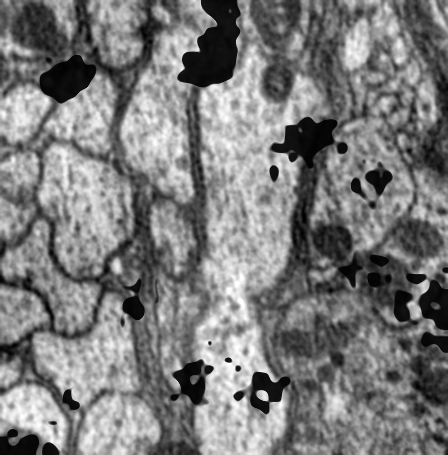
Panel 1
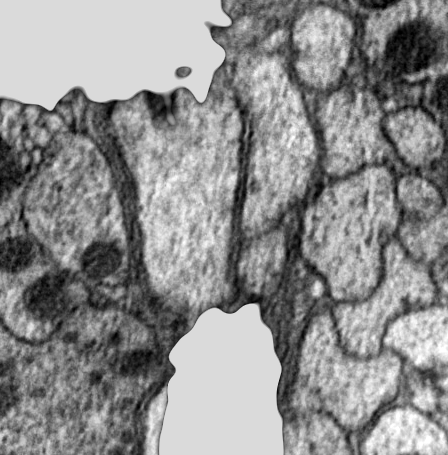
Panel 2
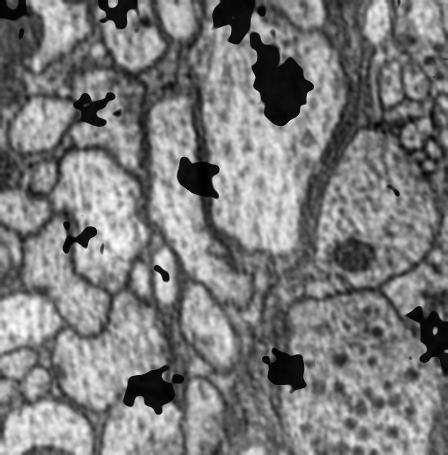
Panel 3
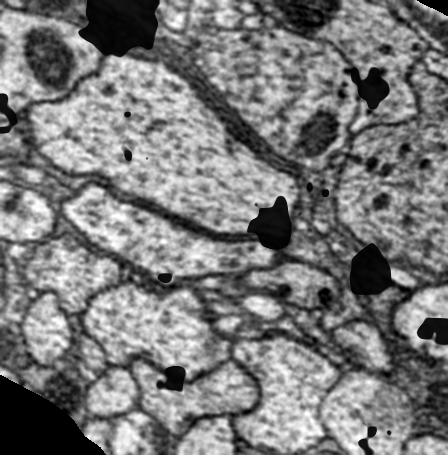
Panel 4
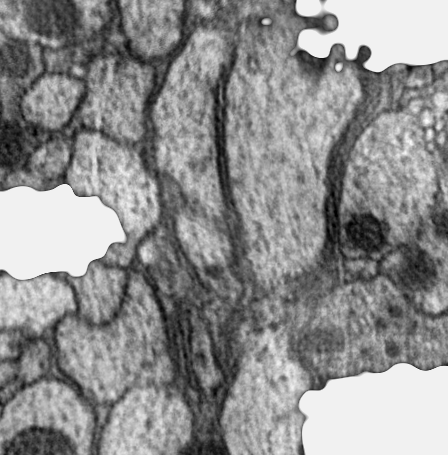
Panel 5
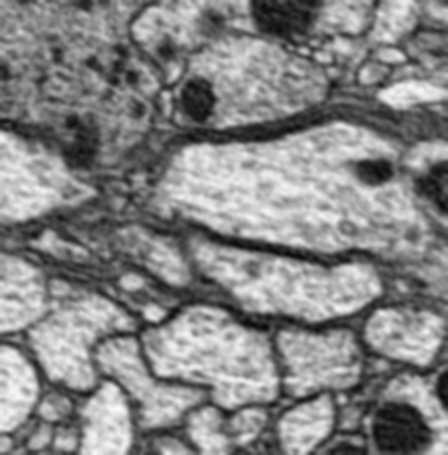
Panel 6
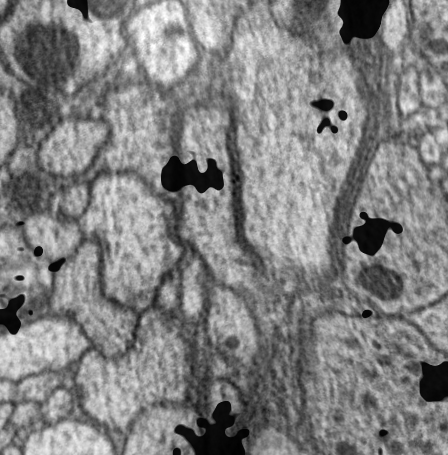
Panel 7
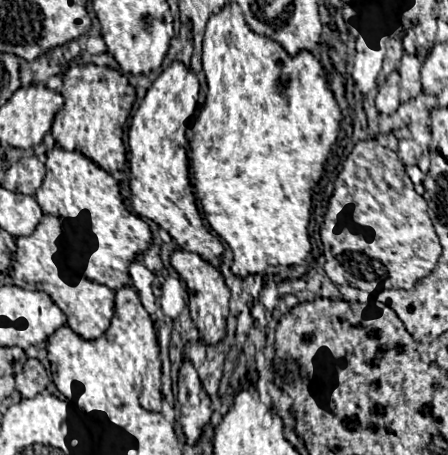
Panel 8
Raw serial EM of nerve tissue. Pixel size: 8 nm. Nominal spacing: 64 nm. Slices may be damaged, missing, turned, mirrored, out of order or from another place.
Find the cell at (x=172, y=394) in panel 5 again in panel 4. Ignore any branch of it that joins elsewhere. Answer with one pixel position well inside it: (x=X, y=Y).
(x=370, y=419)

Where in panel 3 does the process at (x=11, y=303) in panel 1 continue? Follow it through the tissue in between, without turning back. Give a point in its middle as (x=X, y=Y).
(x=24, y=320)

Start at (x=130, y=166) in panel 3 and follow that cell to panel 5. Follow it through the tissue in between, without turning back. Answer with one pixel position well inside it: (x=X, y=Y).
(x=119, y=87)

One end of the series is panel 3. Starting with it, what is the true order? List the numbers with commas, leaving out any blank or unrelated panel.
3, 7, 4, 8, 6, 5, 2, 1

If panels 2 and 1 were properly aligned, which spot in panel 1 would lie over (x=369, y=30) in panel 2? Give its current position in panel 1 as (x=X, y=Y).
(x=71, y=6)

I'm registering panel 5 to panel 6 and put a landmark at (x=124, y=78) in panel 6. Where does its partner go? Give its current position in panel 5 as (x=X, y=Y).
(x=384, y=313)

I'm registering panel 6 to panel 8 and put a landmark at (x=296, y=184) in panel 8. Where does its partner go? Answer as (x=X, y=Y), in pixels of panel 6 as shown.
(x=272, y=153)

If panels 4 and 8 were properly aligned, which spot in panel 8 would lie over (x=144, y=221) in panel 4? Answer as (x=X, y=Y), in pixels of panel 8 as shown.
(x=174, y=166)

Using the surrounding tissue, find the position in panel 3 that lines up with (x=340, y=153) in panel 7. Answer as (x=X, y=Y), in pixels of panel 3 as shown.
(x=314, y=134)

